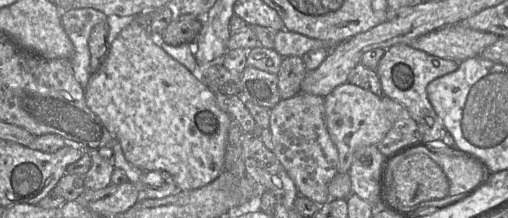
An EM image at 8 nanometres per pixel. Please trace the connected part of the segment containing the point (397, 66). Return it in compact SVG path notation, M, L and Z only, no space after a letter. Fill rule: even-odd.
M398 44L385 51L376 72L381 81L385 97L401 103L417 122L423 135L423 140L442 141L448 147L458 148L453 135L445 127L434 110L427 94L427 86L435 79L455 72L461 62L430 55L411 47L409 44Z

